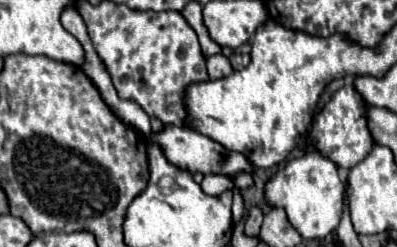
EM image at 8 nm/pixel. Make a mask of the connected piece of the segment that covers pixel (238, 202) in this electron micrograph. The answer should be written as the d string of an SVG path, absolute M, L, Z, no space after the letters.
M234 188L232 192L234 192L232 212L234 212L234 224L236 224L236 222L242 218L242 214L244 214L244 198L242 198L242 194L240 194L240 188Z

